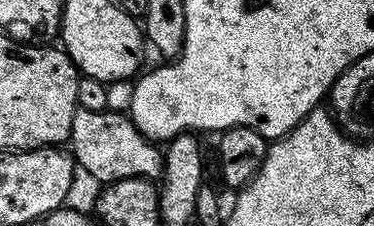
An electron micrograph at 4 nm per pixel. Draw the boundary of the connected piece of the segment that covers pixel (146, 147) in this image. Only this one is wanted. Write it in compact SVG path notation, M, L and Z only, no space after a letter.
M79 107L76 117L72 117L72 133L68 140L69 150L74 156L74 162L79 168L82 167L94 179L99 179L99 184L107 185L118 182L124 178L144 178L157 180L162 174L162 156L163 152L158 151L153 142L147 139L136 129L136 125L131 121L129 114L121 111L93 111Z

